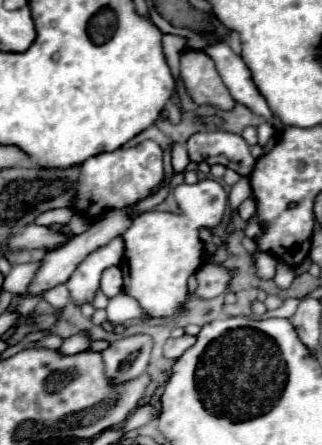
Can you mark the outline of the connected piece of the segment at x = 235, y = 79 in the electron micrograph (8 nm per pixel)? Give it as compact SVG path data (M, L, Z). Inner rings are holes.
M218 41L218 43L210 45L206 49L206 53L214 59L216 69L220 73L224 85L228 87L230 95L242 105L248 103L248 107L254 113L264 115L264 119L272 123L274 115L270 113L262 93L258 93L258 87L252 81L252 73L248 69L248 65L242 61L242 57L238 57L224 41Z

